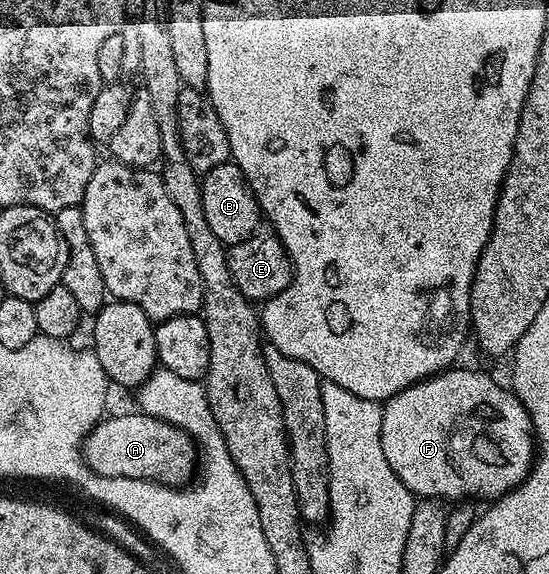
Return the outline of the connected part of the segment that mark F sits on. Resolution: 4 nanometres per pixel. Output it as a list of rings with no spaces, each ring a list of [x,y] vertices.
[[[447,369],[438,372],[437,375],[429,375],[427,379],[418,380],[382,403],[380,445],[384,445],[384,457],[388,457],[388,465],[392,465],[390,474],[416,497],[441,501],[449,501],[448,499],[454,499],[450,501],[488,501],[488,493],[478,493],[466,483],[472,475],[468,475],[468,469],[462,471],[462,467],[464,467],[464,461],[468,459],[468,453],[480,453],[476,451],[474,445],[484,441],[478,441],[478,439],[484,439],[486,435],[496,435],[496,431],[490,431],[490,425],[500,421],[500,415],[498,415],[500,409],[498,411],[494,409],[500,405],[488,403],[488,399],[484,397],[478,399],[474,391],[468,391],[470,387],[478,387],[478,385],[466,385],[466,377],[456,379],[454,370]]]

